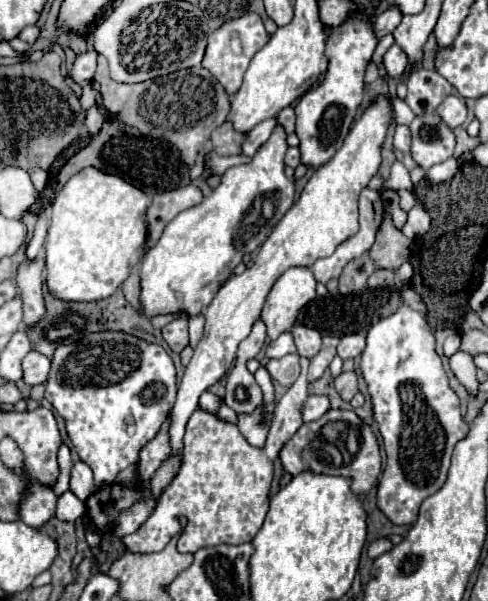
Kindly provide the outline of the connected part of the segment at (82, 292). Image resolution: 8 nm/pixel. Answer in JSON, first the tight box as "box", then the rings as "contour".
{"box":[46,167,150,301],"contour":[[[86,167],[62,187],[60,195],[52,203],[52,223],[46,235],[46,285],[52,297],[62,301],[98,301],[110,297],[126,277],[140,265],[146,245],[146,209],[150,197],[126,183],[116,175],[102,173],[94,167]]]}

